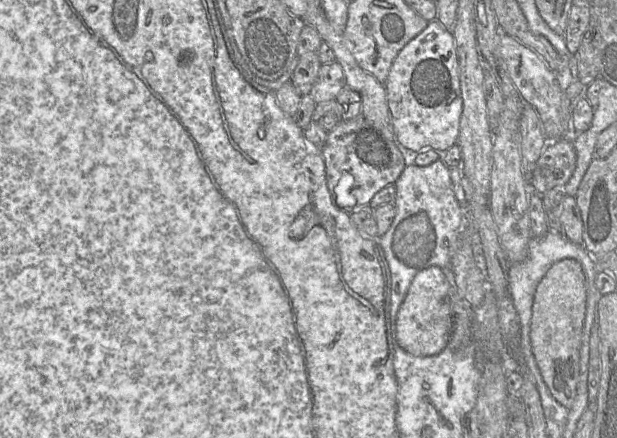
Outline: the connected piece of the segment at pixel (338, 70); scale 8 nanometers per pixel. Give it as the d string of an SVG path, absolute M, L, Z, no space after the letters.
M335 60L321 65L309 95L316 104L334 100L344 86L342 66Z

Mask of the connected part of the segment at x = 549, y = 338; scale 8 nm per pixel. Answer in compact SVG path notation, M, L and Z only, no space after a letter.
M572 258L556 262L538 284L530 325L530 342L541 375L553 397L567 409L573 405L580 374L580 346L586 314L587 287L581 264Z

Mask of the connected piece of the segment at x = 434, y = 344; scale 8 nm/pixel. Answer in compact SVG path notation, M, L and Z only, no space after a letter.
M431 266L416 274L398 310L395 345L415 356L434 356L449 344L452 329L451 285L443 270Z

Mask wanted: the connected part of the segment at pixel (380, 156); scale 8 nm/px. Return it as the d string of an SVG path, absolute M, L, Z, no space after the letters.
M362 115L341 121L329 131L321 154L333 202L349 214L369 206L378 191L394 185L407 165L403 148L396 142L392 124L391 128L377 128Z

